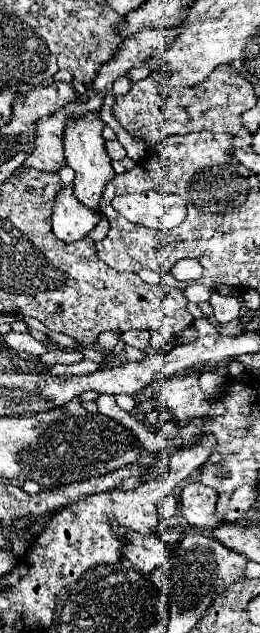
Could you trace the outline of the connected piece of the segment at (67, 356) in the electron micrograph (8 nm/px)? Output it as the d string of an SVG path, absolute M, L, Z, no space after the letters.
M50 350L42 356L38 356L36 360L52 366L52 364L72 364L72 362L80 362L84 356L80 352L74 350Z

